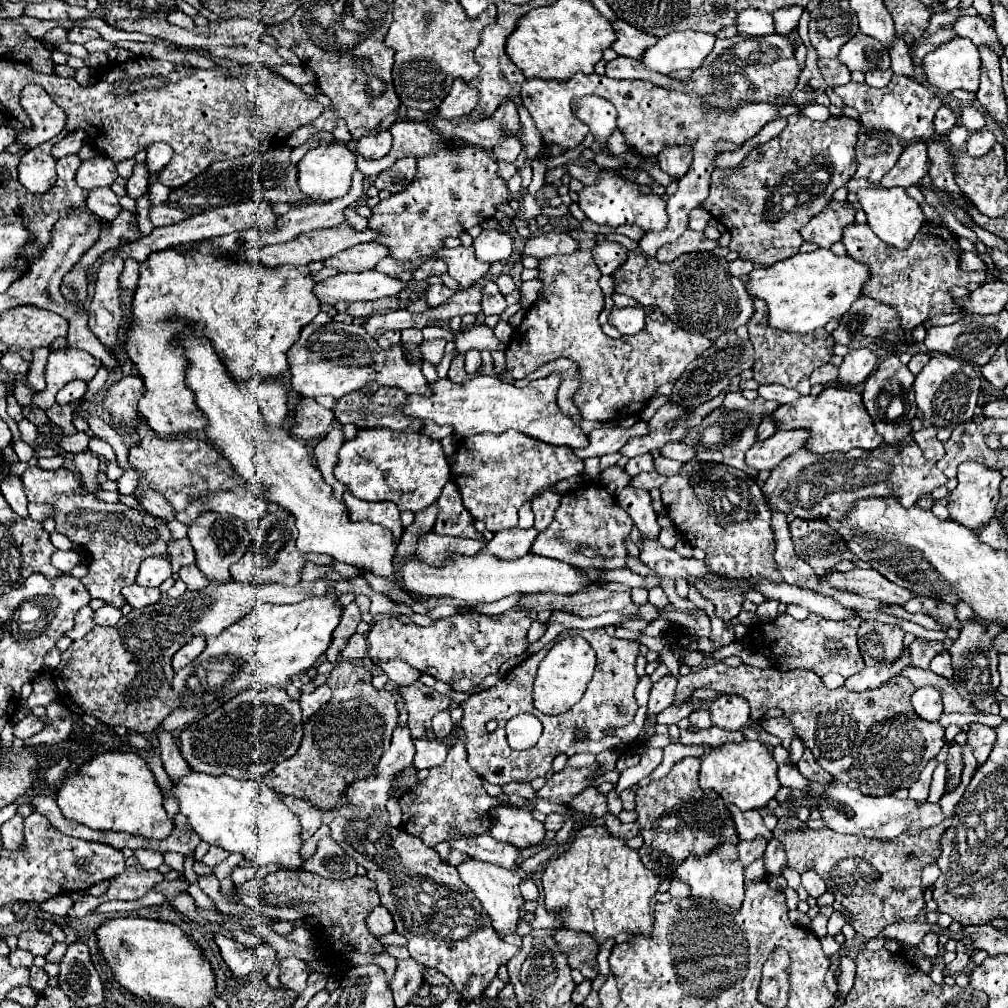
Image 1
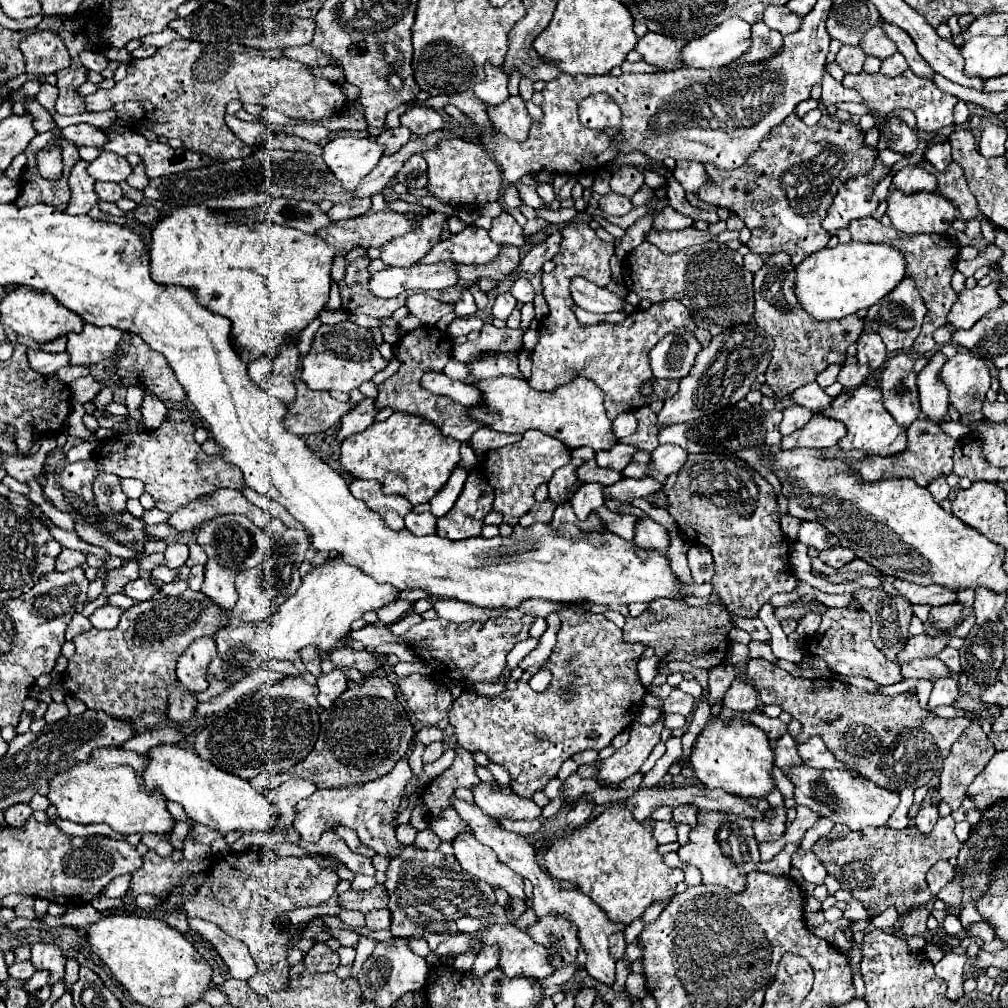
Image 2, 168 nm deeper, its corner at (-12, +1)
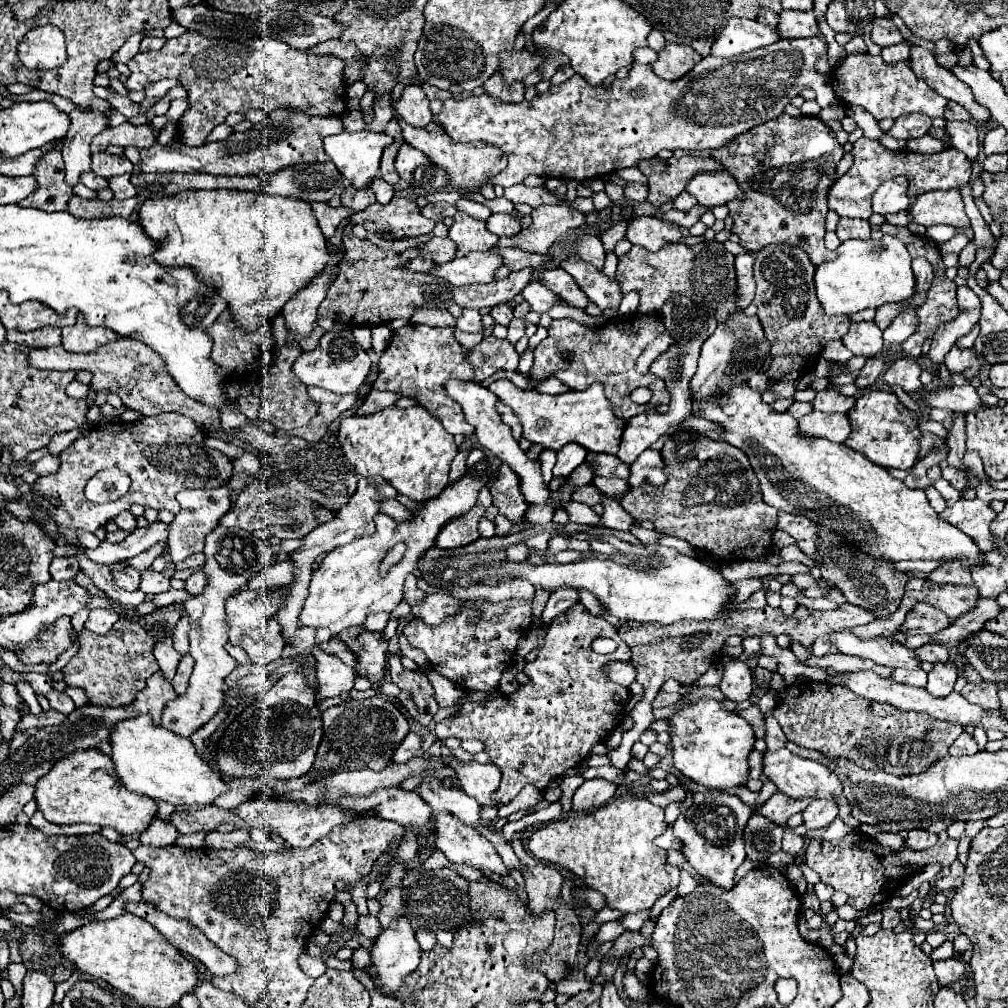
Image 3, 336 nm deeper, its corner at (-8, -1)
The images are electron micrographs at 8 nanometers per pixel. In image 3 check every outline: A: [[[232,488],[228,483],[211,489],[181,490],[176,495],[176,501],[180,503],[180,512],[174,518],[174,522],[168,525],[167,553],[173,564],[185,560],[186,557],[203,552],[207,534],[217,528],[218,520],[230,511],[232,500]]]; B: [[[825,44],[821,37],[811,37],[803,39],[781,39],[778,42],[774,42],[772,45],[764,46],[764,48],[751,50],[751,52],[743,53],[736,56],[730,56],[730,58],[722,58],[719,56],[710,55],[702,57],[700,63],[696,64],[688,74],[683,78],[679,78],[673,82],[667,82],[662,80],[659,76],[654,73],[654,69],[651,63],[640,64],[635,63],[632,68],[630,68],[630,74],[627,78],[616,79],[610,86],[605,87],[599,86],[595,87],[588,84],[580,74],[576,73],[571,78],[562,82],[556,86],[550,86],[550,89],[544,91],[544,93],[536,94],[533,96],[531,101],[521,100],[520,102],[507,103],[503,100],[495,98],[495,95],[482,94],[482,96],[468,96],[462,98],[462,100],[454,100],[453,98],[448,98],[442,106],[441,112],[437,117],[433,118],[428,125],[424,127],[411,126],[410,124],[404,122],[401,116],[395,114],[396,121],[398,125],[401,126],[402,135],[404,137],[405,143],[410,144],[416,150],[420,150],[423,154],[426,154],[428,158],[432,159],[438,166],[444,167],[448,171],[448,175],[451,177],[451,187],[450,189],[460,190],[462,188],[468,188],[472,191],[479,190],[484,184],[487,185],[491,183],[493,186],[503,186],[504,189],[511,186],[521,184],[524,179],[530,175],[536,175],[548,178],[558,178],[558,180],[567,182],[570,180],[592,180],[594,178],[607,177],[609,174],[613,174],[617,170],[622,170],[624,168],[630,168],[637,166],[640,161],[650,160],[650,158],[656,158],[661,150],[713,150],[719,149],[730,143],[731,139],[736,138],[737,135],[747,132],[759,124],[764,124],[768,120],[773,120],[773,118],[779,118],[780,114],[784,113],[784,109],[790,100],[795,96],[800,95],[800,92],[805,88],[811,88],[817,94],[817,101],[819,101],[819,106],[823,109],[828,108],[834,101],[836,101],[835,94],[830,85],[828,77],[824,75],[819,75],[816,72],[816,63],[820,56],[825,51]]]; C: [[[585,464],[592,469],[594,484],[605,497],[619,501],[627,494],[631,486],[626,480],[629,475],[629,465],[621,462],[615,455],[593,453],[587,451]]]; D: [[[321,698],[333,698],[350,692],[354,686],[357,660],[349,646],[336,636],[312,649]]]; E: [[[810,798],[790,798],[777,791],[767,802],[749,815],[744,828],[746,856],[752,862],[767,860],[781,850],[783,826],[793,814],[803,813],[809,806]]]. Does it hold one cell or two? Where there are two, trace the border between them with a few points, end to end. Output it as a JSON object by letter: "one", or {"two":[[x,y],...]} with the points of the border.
{"A":"one","B":{"two":[[436,117],[454,142],[483,140],[494,143],[504,152],[507,164],[491,182]]},"C":{"two":[[595,477],[615,476],[625,480]]},"D":{"two":[[318,646],[328,653],[338,656],[353,668]]},"E":{"two":[[758,810],[770,818],[782,827]]}}

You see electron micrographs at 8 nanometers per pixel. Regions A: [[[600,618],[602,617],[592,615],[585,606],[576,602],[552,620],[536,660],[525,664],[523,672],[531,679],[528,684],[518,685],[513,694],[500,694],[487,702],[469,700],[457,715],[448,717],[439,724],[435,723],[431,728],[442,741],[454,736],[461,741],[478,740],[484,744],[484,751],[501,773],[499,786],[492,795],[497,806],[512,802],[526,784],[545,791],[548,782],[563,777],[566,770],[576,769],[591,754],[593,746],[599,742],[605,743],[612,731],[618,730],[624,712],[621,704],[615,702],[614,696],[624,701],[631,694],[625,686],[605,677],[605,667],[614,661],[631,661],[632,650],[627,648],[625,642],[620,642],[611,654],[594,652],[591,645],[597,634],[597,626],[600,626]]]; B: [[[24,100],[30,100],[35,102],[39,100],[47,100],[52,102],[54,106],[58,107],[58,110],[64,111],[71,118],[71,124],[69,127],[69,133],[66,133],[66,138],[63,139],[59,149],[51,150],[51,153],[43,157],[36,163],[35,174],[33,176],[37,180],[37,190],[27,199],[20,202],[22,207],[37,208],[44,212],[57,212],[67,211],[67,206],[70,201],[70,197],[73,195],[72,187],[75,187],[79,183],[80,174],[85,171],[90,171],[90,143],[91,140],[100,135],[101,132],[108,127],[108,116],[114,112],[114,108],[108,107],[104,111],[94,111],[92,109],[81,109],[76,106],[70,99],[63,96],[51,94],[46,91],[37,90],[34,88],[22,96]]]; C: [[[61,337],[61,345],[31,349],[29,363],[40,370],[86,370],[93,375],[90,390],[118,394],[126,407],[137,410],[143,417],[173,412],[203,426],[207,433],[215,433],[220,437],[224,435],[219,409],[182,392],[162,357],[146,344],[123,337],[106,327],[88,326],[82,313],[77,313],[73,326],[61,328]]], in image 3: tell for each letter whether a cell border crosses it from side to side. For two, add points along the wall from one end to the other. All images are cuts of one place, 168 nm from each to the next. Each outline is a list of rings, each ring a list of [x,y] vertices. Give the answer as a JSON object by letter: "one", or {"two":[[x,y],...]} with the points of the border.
{"A":"one","B":{"two":[[60,148],[60,156],[64,165],[64,179],[71,187]]},"C":{"two":[[123,337],[107,341],[91,351],[70,351],[61,345]]}}

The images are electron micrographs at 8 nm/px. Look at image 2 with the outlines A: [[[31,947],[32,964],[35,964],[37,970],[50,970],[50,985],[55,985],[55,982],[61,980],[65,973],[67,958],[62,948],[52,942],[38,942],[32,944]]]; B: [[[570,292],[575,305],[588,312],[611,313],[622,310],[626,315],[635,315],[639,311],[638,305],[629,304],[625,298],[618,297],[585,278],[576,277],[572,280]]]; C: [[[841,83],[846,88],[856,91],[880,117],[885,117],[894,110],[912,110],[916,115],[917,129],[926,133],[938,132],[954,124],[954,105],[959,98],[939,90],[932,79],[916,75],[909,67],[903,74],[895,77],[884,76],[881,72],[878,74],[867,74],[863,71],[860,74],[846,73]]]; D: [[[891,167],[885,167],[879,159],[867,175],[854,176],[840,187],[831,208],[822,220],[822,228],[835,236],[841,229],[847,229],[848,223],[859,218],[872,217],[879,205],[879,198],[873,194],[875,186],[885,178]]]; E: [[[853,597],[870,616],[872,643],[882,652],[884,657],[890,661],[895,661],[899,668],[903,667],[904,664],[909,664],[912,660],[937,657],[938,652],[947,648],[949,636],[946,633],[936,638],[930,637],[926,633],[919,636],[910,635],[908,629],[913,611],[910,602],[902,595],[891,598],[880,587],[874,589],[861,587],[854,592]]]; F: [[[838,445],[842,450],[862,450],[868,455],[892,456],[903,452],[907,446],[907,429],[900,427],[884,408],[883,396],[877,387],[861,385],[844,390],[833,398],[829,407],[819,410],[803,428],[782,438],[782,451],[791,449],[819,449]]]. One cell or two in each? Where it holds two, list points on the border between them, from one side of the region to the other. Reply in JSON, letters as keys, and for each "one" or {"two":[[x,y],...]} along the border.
{"A":"one","B":"one","C":"one","D":"one","E":{"two":[[911,636],[895,656],[895,660]]},"F":{"two":[[819,413],[826,417],[838,419],[843,424],[846,430],[837,441],[837,444]]}}

